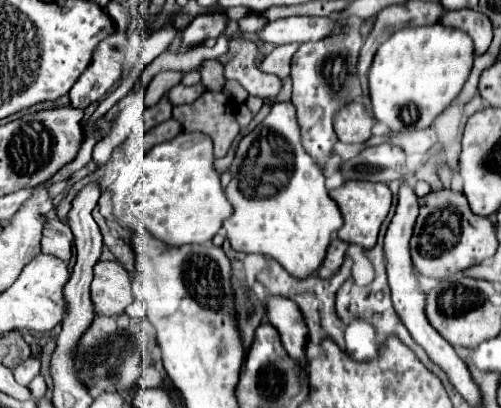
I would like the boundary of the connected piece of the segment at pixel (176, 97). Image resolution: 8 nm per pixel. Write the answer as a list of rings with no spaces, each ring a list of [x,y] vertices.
[[[179,83],[176,87],[172,87],[172,89],[168,91],[168,99],[172,101],[172,105],[182,105],[182,103],[194,101],[194,99],[202,95],[204,91],[206,91],[206,87],[204,87],[202,83],[198,83],[198,85],[194,86],[185,86]]]

